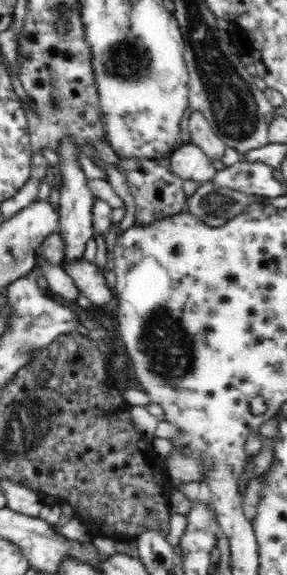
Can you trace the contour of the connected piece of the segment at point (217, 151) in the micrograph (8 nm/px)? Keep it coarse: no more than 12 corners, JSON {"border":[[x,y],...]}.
{"border":[[202,112],[189,116],[190,143],[213,160],[222,158],[225,143]]}

